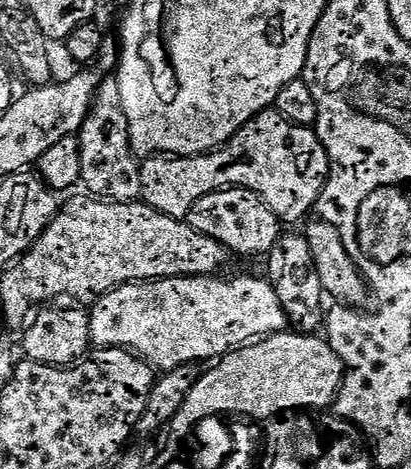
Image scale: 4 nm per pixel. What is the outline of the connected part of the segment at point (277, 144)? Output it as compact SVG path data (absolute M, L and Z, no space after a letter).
M275 108L256 114L230 142L219 150L208 154L195 154L192 158L176 156L154 156L141 162L141 198L145 205L155 208L172 218L188 219L191 208L203 196L214 194L216 190L240 188L259 195L275 212L282 223L297 222L308 210L317 205L319 196L329 179L329 157L319 140L316 129L291 124Z

